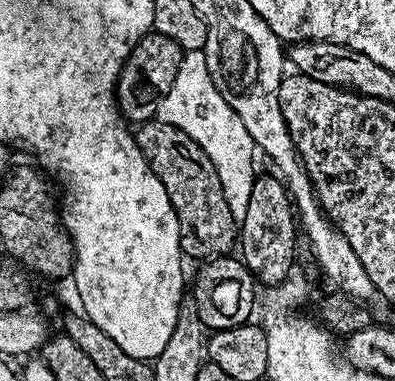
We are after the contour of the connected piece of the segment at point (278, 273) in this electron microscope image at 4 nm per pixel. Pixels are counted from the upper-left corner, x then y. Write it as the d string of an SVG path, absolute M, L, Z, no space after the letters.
M256 175L253 190L249 190L249 206L245 206L245 214L239 224L237 248L241 253L244 266L251 271L251 275L263 286L274 286L292 275L295 264L295 228L297 232L297 211L287 186L278 175Z

